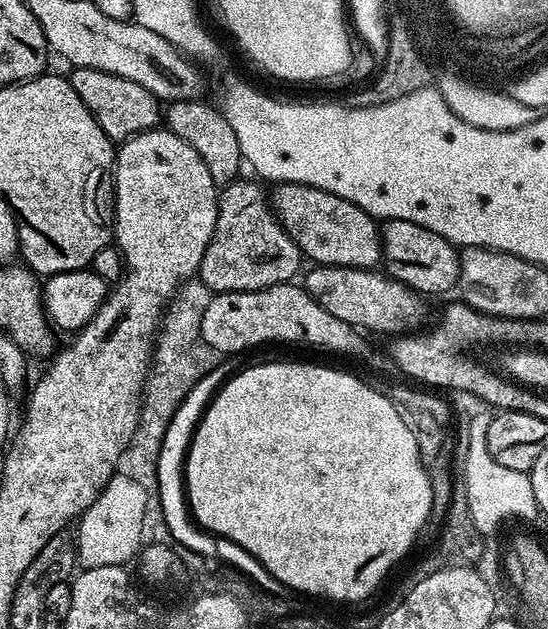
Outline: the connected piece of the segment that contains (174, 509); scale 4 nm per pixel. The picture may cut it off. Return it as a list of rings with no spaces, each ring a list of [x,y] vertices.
[[[225,360],[210,371],[206,376],[201,378],[191,392],[187,394],[185,400],[181,402],[181,406],[177,408],[175,416],[171,418],[161,450],[159,450],[159,458],[157,460],[157,484],[158,488],[155,493],[156,499],[159,498],[159,506],[161,508],[161,516],[167,527],[187,526],[191,522],[191,512],[186,501],[186,483],[185,483],[185,467],[187,451],[195,435],[195,429],[199,425],[200,419],[203,417],[204,411],[210,406],[210,402],[218,393],[220,388],[236,371],[234,361]]]

